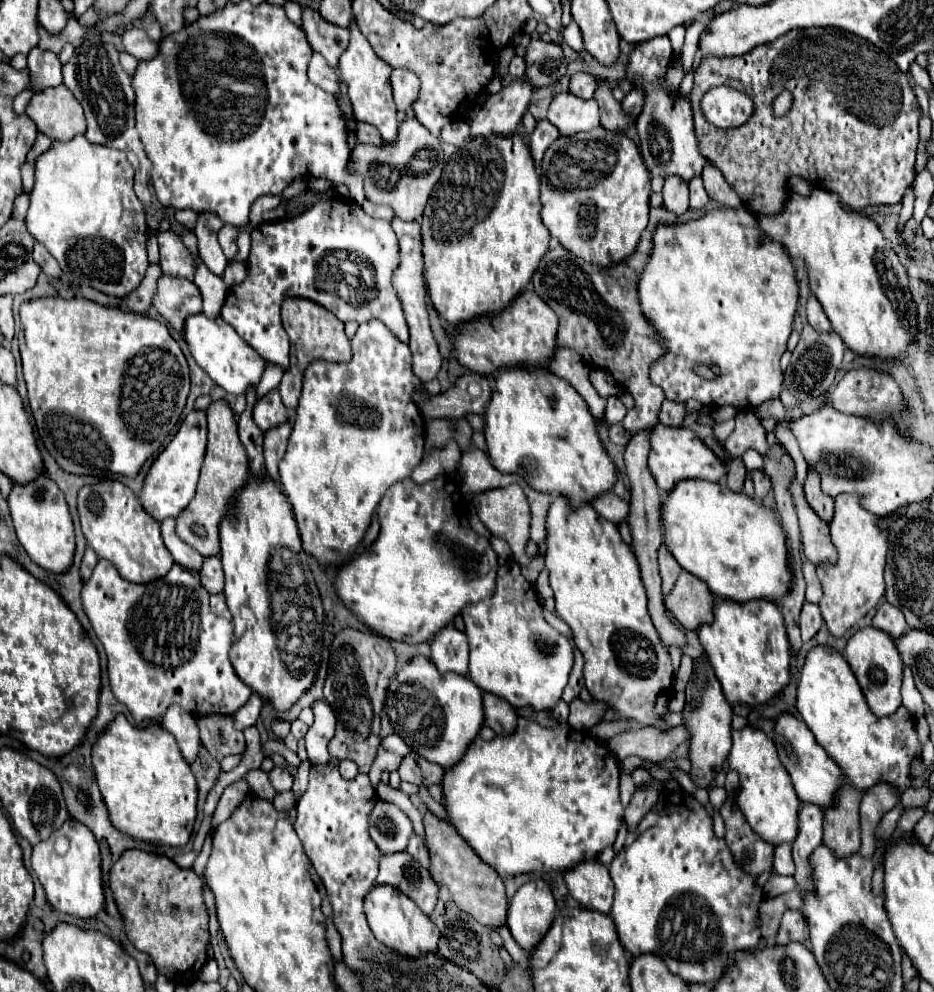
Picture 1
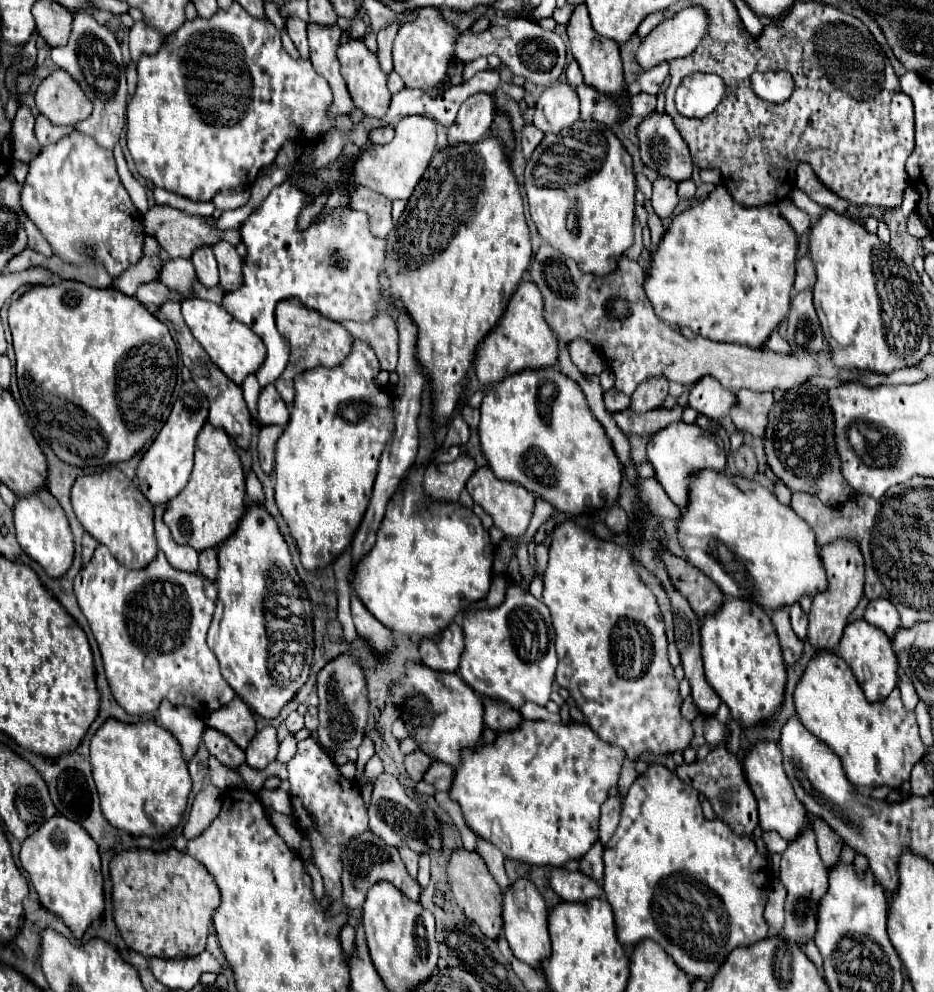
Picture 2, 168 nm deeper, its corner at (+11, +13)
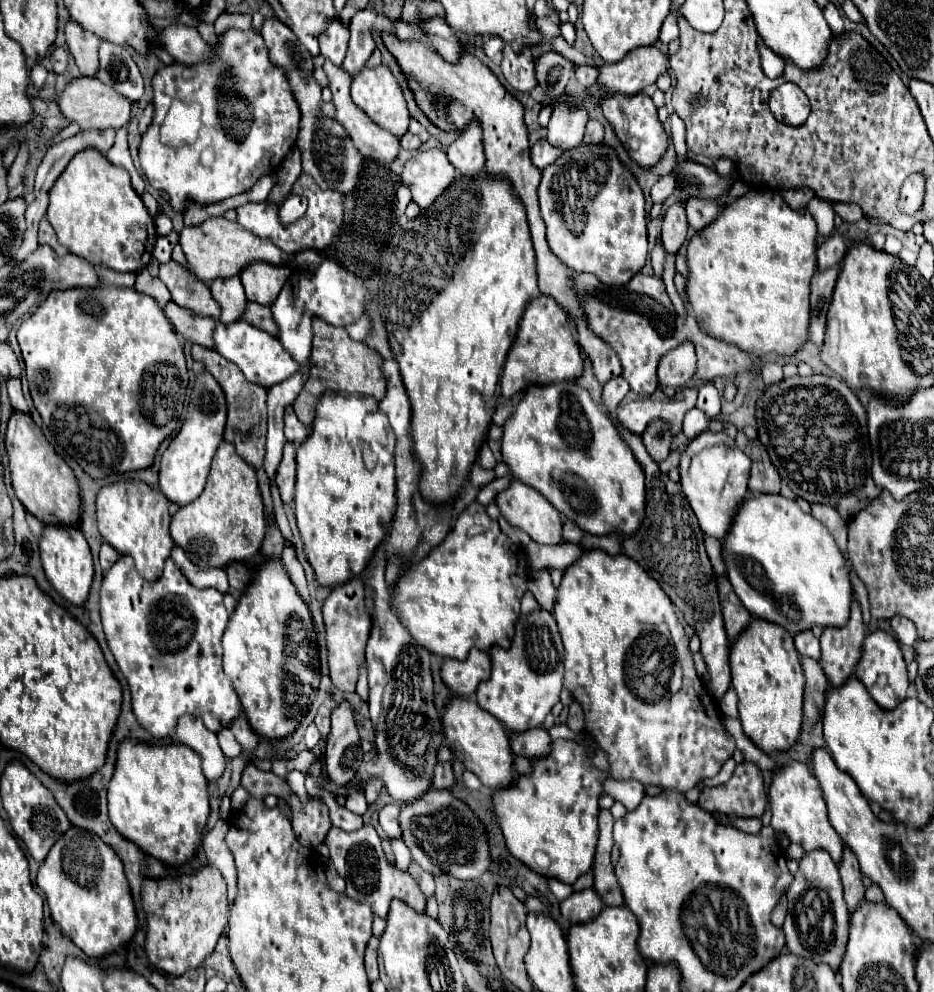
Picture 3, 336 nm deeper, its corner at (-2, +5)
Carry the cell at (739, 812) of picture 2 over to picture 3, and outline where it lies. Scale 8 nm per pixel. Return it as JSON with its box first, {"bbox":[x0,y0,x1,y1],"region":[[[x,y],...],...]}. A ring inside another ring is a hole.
{"bbox":[699,761,767,817],"region":[[[743,761],[725,785],[705,787],[699,805],[709,813],[735,813],[737,817],[761,817],[767,805],[763,775],[755,763]]]}

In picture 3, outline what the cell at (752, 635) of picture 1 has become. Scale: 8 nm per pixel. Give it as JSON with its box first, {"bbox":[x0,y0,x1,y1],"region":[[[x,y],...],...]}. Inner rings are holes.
{"bbox":[729,619,803,751],"region":[[[755,619],[733,643],[729,653],[731,683],[739,697],[739,721],[745,735],[763,751],[789,751],[803,723],[803,669],[793,635],[783,627]]]}

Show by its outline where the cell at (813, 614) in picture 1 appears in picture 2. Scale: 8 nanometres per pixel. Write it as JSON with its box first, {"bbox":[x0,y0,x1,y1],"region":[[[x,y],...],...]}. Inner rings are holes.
{"bbox":[790,603,808,639],"region":[[[794,603],[790,607],[790,619],[792,619],[792,629],[798,635],[798,639],[806,639],[806,631],[808,631],[808,615],[802,611],[802,607],[798,603]]]}

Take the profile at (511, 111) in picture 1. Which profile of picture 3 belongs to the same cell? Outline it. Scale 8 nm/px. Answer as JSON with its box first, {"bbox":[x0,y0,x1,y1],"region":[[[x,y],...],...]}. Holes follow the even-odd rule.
{"bbox":[447,121,485,177],"region":[[[477,121],[459,133],[457,141],[447,149],[447,157],[463,177],[477,177],[483,173],[485,153],[481,143],[481,127]]]}

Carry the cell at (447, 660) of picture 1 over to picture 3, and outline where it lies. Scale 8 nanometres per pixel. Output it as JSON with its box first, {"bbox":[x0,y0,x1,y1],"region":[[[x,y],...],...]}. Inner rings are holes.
{"bbox":[441,649,491,697],"region":[[[473,649],[467,661],[445,659],[441,667],[445,685],[459,697],[471,697],[481,681],[491,677],[491,657],[485,651]]]}

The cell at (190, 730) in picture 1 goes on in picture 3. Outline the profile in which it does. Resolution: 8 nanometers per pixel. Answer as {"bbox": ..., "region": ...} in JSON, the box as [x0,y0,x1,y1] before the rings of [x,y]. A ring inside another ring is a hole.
{"bbox":[175,715,225,781],"region":[[[183,715],[177,723],[175,729],[175,737],[179,743],[189,745],[195,753],[201,755],[203,761],[203,773],[207,777],[207,781],[217,781],[223,771],[225,771],[225,755],[217,743],[217,735],[211,733],[201,717],[193,717],[193,715]]]}

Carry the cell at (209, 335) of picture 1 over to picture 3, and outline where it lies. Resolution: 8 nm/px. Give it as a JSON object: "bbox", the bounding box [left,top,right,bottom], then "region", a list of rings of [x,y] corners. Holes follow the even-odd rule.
{"bbox":[213,321,299,387],"region":[[[237,321],[237,323],[231,323],[231,325],[217,323],[213,337],[215,337],[217,351],[225,359],[235,363],[243,371],[243,375],[257,385],[271,387],[271,385],[277,385],[277,383],[285,381],[287,377],[291,377],[299,371],[299,365],[295,365],[295,359],[287,353],[287,349],[283,349],[283,345],[277,337],[269,335],[267,331],[263,331],[259,327],[253,327],[247,321]]]}

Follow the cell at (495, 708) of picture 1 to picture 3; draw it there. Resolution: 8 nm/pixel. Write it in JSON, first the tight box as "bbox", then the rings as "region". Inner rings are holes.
{"bbox":[511,727,551,759],"region":[[[543,727],[529,729],[525,733],[511,733],[511,749],[515,755],[533,759],[533,757],[547,757],[551,747],[551,737]]]}

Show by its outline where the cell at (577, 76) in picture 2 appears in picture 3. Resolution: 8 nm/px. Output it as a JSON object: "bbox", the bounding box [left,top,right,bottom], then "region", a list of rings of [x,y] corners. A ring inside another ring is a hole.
{"bbox":[575,67,597,87],"region":[[[577,67],[577,69],[575,69],[575,79],[577,79],[583,87],[593,85],[595,79],[597,79],[597,67]]]}

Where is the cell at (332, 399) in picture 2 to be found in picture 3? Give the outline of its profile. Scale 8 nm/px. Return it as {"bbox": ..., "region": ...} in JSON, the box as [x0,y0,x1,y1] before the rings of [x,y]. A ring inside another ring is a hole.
{"bbox":[295,391,397,587],"region":[[[331,391],[321,397],[311,435],[297,449],[297,487],[295,487],[297,527],[305,545],[307,559],[317,575],[319,585],[335,587],[361,575],[361,571],[371,561],[375,547],[383,543],[383,537],[387,535],[387,529],[395,517],[397,507],[393,445],[395,445],[393,429],[389,427],[389,419],[385,413],[381,413],[379,403],[375,399]],[[363,443],[367,443],[369,451],[377,455],[377,465],[371,471],[367,471],[367,465],[363,461]]]}

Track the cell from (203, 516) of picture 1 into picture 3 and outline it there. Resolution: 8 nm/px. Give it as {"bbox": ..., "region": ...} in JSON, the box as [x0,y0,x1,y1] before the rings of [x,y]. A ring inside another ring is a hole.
{"bbox":[169,441,267,571],"region":[[[223,441],[219,445],[201,497],[197,497],[189,505],[179,507],[179,511],[171,519],[169,531],[171,531],[175,545],[179,545],[187,553],[187,557],[203,571],[211,569],[211,567],[225,569],[227,563],[231,563],[231,561],[249,561],[253,555],[257,555],[261,551],[263,537],[267,531],[267,521],[265,521],[265,513],[263,513],[261,493],[257,489],[257,473],[255,473],[253,465],[249,465],[247,461],[243,461],[243,457],[237,455],[237,451],[231,443]]]}

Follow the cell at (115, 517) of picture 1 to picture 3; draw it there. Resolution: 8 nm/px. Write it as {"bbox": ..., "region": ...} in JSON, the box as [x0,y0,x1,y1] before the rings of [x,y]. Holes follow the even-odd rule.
{"bbox":[97,481,175,581],"region":[[[143,481],[107,485],[97,495],[97,517],[103,539],[121,555],[131,555],[137,571],[147,581],[161,577],[163,563],[171,555],[175,543],[169,535],[171,517],[167,511],[167,499],[159,489],[153,489]]]}

